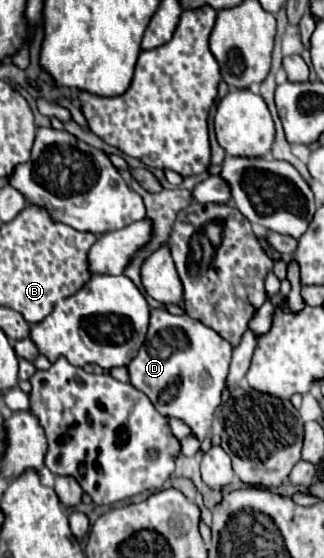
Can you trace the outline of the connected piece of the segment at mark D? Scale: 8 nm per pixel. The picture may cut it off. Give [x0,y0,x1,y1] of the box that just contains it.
[128,309,232,441]

